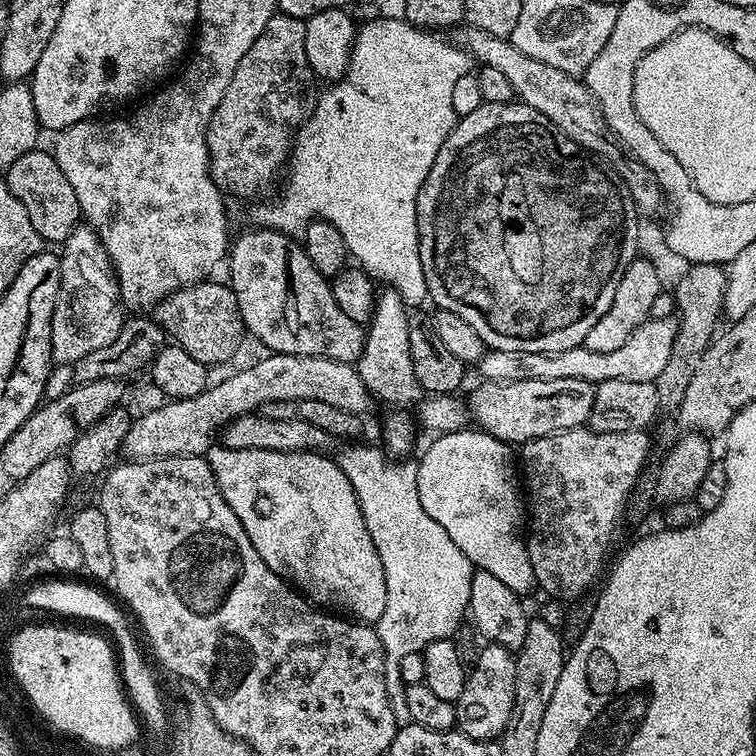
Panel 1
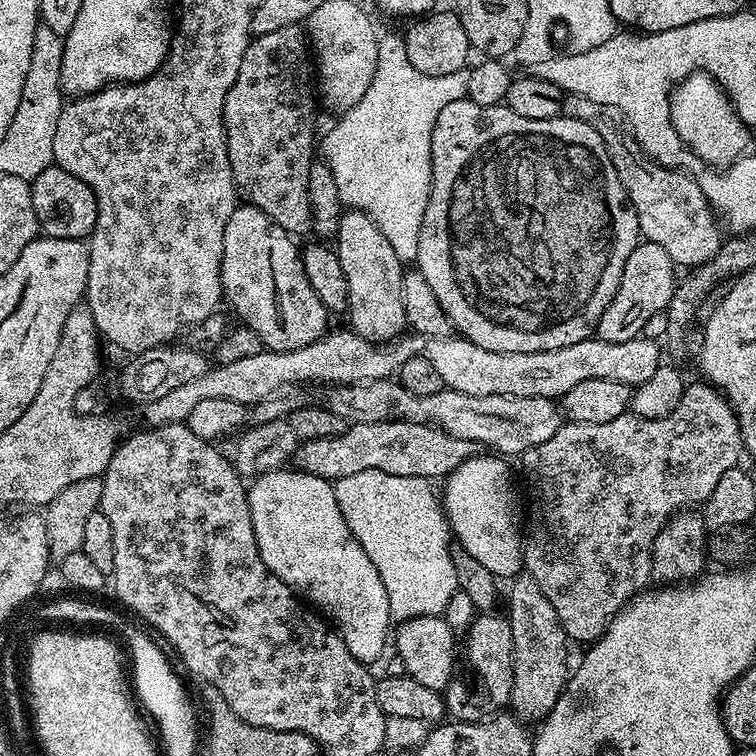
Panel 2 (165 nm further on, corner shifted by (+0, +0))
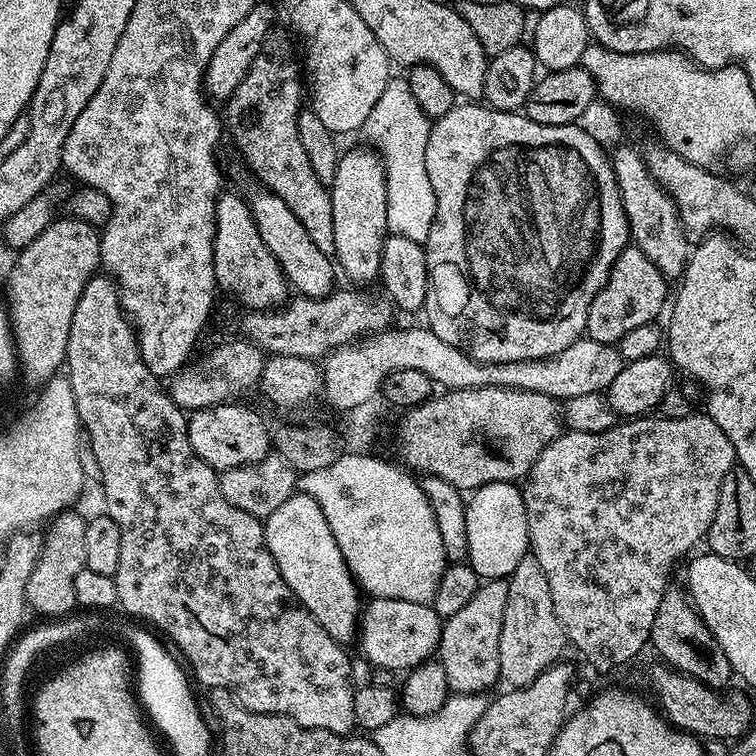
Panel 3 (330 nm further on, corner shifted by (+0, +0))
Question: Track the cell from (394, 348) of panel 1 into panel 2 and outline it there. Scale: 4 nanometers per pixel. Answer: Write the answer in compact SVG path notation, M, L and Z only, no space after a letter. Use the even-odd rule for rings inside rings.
M348 210L343 213L340 228L334 237L334 247L346 273L348 311L351 331L375 344L386 344L405 335L406 306L402 306L402 278L405 265L394 254L394 246L386 242L386 234L364 212Z

